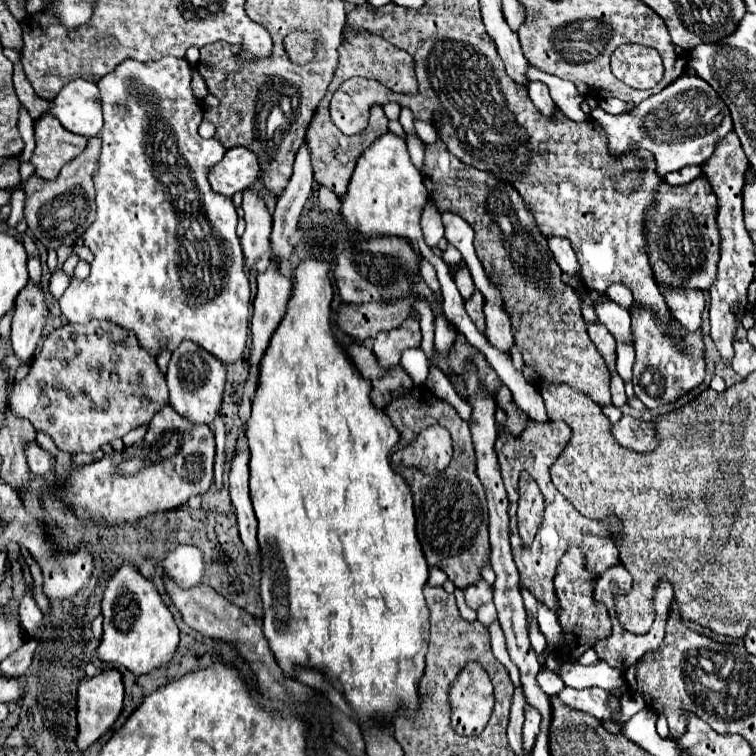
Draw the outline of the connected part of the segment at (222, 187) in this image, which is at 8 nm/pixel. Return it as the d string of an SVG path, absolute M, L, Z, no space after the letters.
M228 149L218 165L214 165L208 173L208 181L212 191L232 197L238 191L244 191L248 185L260 179L260 167L254 153L248 149Z

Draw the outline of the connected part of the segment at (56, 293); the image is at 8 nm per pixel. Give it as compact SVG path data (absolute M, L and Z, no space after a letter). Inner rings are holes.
M58 267L58 269L52 273L52 279L50 279L50 295L54 297L54 301L60 301L62 293L64 293L66 287L68 287L68 283L70 283L70 277Z

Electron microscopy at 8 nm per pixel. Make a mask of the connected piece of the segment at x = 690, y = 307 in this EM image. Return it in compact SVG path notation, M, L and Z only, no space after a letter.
M662 289L668 301L672 317L688 331L698 331L702 327L702 313L706 309L706 297L702 291L692 289Z

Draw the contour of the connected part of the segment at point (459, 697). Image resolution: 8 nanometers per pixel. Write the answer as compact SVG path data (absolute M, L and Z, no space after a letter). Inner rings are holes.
M474 662L460 671L452 691L452 727L460 735L480 735L494 707L493 685L484 668Z

